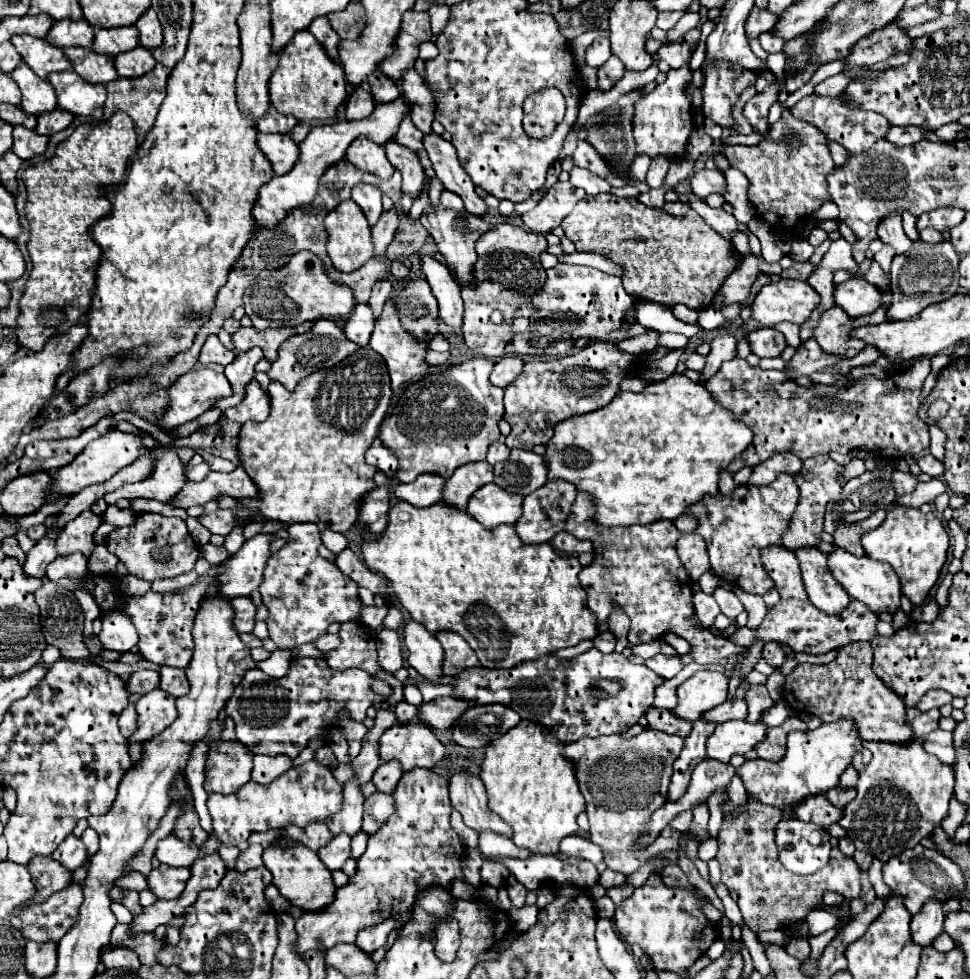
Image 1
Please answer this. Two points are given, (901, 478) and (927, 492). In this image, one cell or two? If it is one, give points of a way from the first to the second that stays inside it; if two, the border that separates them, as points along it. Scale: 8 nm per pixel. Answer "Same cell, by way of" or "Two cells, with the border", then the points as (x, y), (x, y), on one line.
Two cells, with the border (899, 496), (913, 493), (917, 489), (917, 486), (919, 484), (925, 483), (926, 481), (929, 481), (931, 478)

